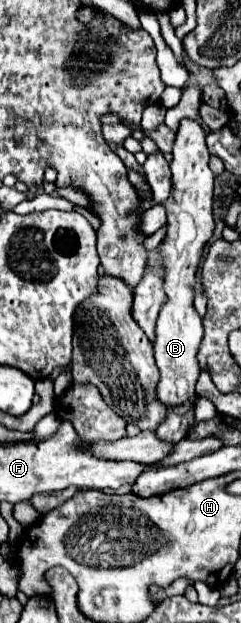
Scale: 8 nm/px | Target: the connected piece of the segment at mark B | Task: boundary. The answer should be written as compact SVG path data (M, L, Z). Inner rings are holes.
M181 119L179 131L173 147L173 189L171 197L163 203L167 209L167 237L161 243L163 253L163 269L165 269L165 293L167 303L161 307L153 351L155 363L159 367L159 383L157 383L157 399L167 407L167 411L183 405L185 401L195 399L195 385L201 373L197 361L197 349L203 337L201 317L193 309L193 285L195 271L203 253L203 245L209 241L215 229L213 221L213 181L215 175L209 169L209 151L205 143L205 129L193 119Z

